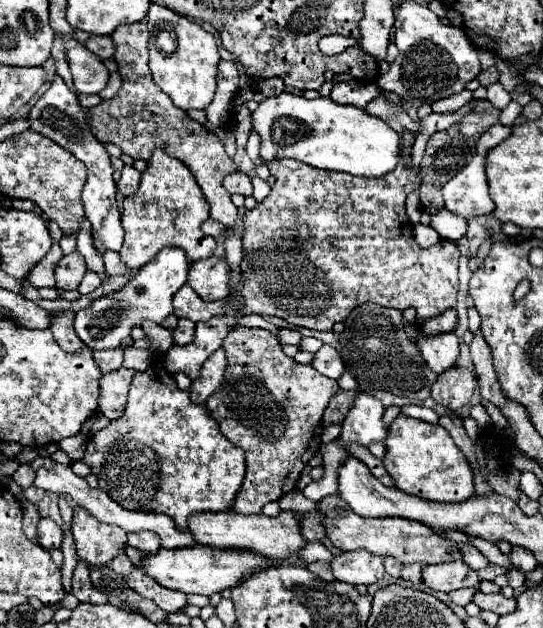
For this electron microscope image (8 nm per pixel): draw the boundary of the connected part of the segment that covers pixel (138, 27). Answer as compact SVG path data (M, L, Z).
M145 22L129 24L117 28L113 32L115 42L115 60L119 64L119 74L123 78L123 86L119 94L115 94L111 100L103 100L99 106L93 106L91 112L91 128L93 134L101 142L111 142L123 150L123 154L129 154L131 158L149 160L151 152L163 150L169 156L181 160L187 164L187 168L197 178L197 184L201 186L209 206L211 206L211 218L219 220L221 224L231 230L237 220L237 206L231 202L229 192L223 188L223 178L237 170L235 162L227 158L223 144L219 138L211 132L207 132L199 122L191 120L185 110L177 108L167 94L163 94L149 76L149 58L147 58L147 40L149 32Z

